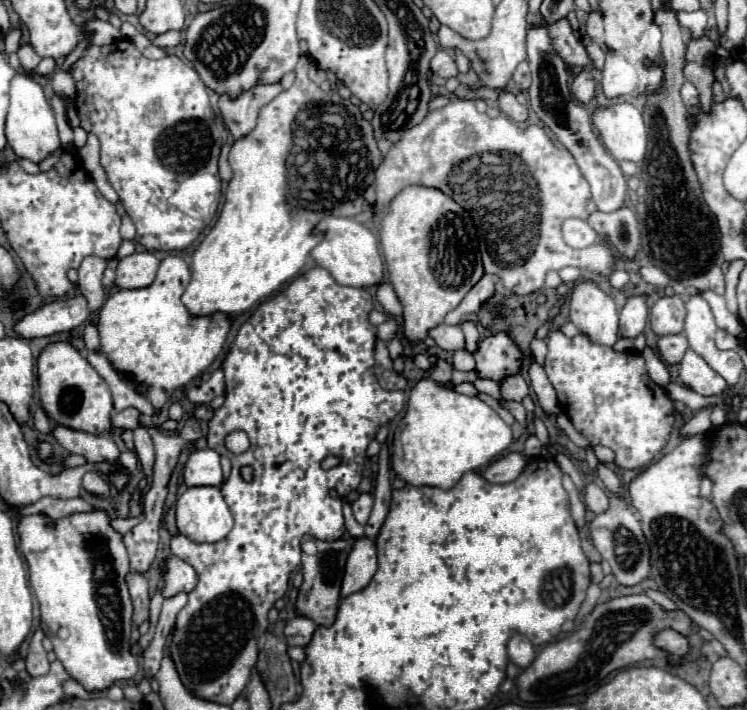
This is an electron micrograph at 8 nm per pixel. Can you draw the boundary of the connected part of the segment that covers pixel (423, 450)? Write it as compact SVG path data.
M438 360L428 378L420 380L408 398L406 414L400 420L392 442L392 468L412 486L452 488L462 474L488 466L512 444L512 430L504 420L478 398L462 396L444 384L450 382L452 366Z

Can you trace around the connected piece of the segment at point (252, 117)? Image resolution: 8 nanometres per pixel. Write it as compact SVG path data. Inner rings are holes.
M272 84L264 88L252 88L252 92L244 92L240 100L220 100L224 124L234 136L234 140L240 140L254 130L258 110L270 100L274 100L280 92L282 92L282 86Z

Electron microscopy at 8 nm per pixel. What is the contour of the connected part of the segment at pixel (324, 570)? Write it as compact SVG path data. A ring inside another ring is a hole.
M314 540L318 554L308 556L302 552L302 574L304 582L298 592L296 600L296 614L314 620L318 626L330 626L336 620L338 612L338 602L340 602L340 588L342 588L342 578L344 578L344 564L346 558L352 550L352 544L348 540L334 540L334 542L324 542L324 540Z

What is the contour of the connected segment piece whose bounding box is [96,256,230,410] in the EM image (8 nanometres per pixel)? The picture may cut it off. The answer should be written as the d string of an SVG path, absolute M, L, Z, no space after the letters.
M166 256L160 264L152 286L140 290L114 292L98 312L100 352L110 360L114 370L144 386L144 398L158 410L174 390L200 376L220 354L230 320L224 314L192 318L180 302L190 282L190 268L180 256Z

